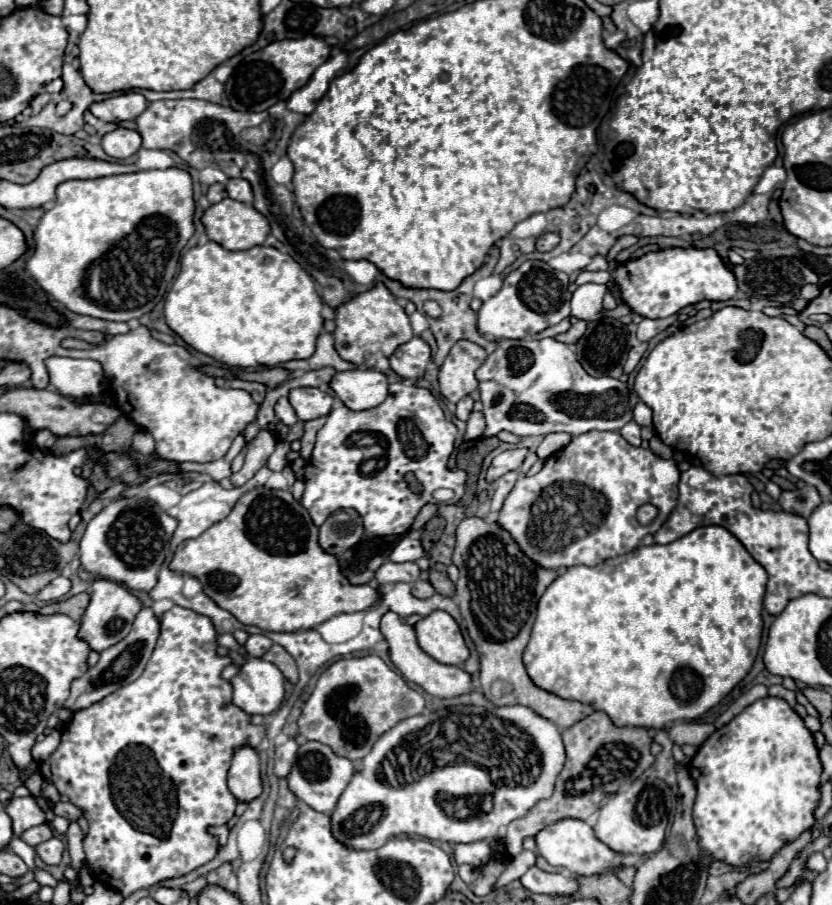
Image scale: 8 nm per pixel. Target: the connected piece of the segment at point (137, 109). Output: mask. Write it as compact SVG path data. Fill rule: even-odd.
M125 92L119 96L113 96L105 102L97 102L91 106L91 114L97 116L103 122L127 122L127 120L135 120L137 116L141 116L141 112L145 112L145 96L139 92Z

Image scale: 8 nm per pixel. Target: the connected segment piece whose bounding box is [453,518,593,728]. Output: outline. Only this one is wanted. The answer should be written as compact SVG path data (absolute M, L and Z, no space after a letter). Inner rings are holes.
M467 518L459 524L453 564L459 568L459 580L455 584L457 602L467 634L479 654L479 678L485 698L495 706L529 706L539 716L555 722L559 728L569 728L577 720L591 716L591 706L563 700L537 688L521 662L521 654L533 628L537 600L557 578L557 572L539 568L519 550L513 538L497 522L487 524L481 518Z

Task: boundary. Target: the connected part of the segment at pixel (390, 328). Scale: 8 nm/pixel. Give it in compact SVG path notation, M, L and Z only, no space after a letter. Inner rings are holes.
M377 284L373 290L367 290L351 298L347 304L339 306L335 310L335 324L337 324L335 328L337 354L347 362L365 368L373 368L377 352L389 358L401 344L405 344L405 340L413 338L413 330L407 314L383 284Z

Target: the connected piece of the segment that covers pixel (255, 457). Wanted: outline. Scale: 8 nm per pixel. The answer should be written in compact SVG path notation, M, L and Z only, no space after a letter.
M261 430L257 434L257 438L249 444L249 450L247 450L247 458L245 458L245 464L243 468L231 476L231 482L235 486L241 486L245 484L269 458L269 454L275 450L275 444L277 444L277 438L275 434L267 432L267 430Z

